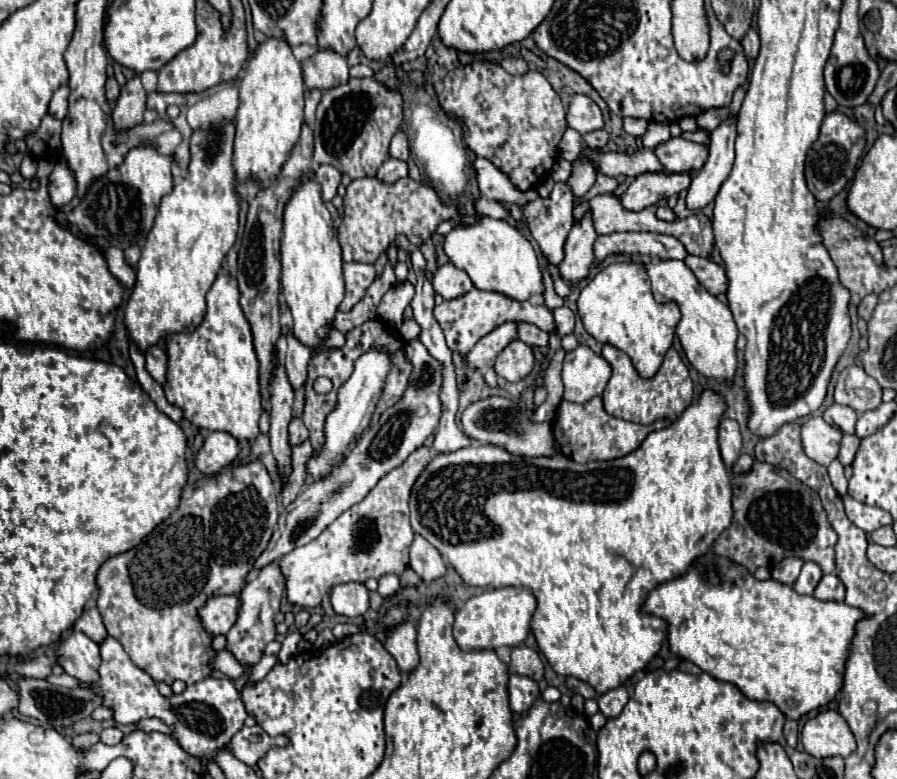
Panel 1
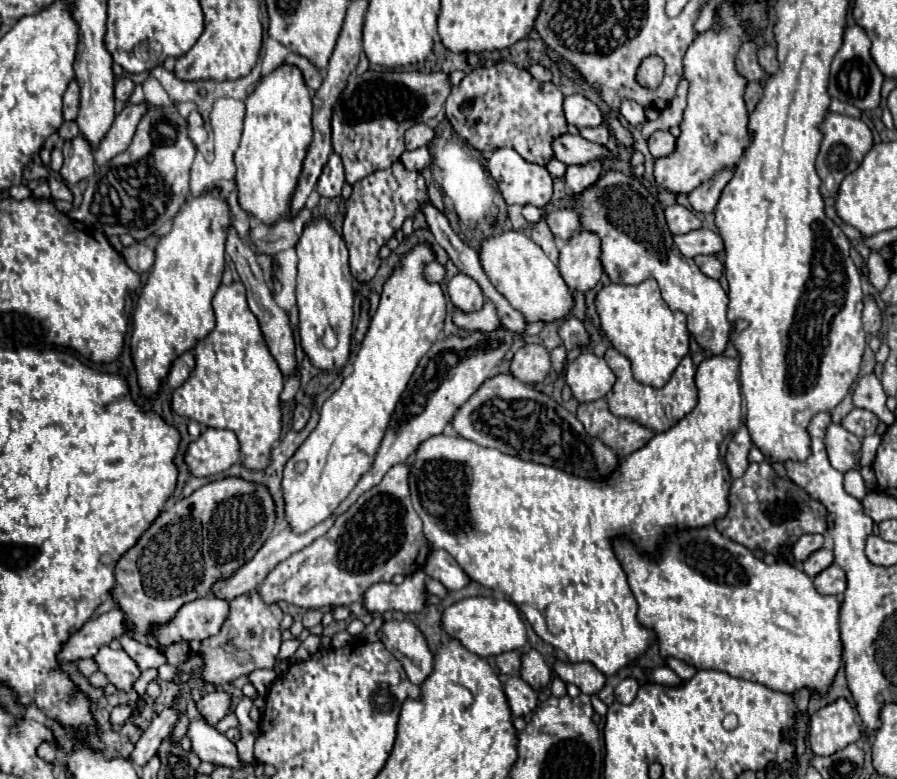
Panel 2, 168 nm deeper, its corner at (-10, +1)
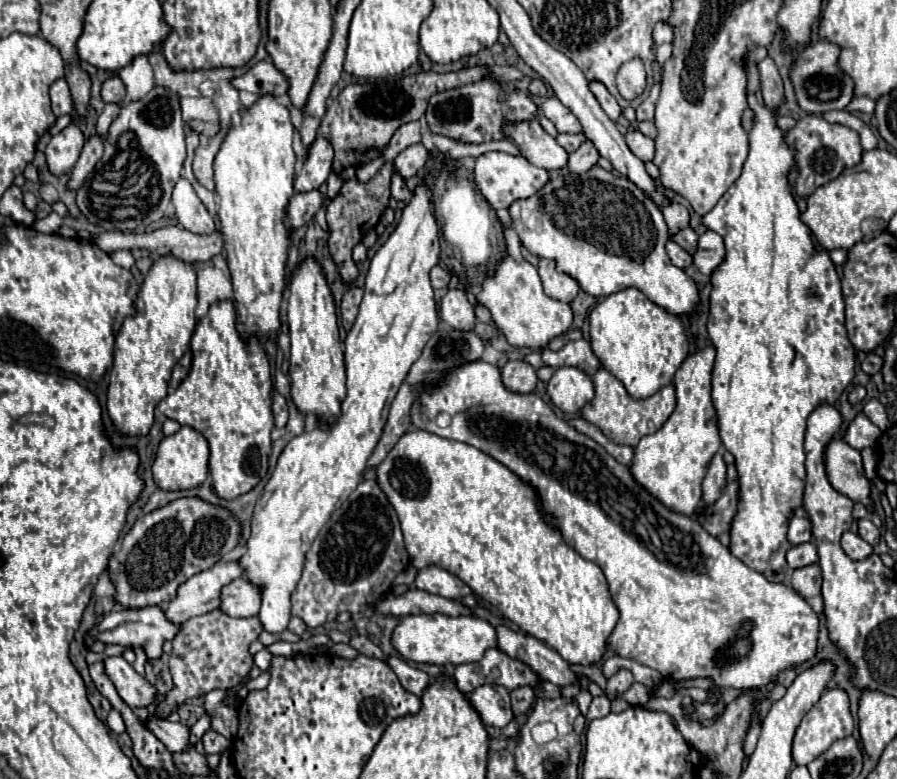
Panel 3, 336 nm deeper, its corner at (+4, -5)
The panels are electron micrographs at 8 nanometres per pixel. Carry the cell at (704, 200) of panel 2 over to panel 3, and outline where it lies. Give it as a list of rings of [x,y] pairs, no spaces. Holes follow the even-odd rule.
[[[670,202],[670,206],[664,206],[664,208],[662,208],[662,214],[664,214],[664,220],[666,220],[670,232],[676,232],[676,230],[688,226],[690,212],[688,212],[688,208],[682,206],[682,204]]]

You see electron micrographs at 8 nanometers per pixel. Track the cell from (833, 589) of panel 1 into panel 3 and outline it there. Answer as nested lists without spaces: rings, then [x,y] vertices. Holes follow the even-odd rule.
[[[810,564],[810,566],[794,570],[792,586],[806,600],[812,598],[812,596],[820,596],[820,588],[822,588],[822,570],[820,570],[820,566]]]

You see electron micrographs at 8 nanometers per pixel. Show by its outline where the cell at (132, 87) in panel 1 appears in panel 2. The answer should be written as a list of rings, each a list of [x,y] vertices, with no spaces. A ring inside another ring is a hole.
[[[138,104],[138,106],[126,106],[114,120],[112,128],[108,130],[108,134],[100,140],[94,156],[96,156],[96,164],[102,166],[108,160],[112,160],[112,156],[124,152],[124,148],[128,148],[128,144],[132,142],[132,136],[136,132],[136,124],[140,122],[140,116],[144,114],[146,104]]]

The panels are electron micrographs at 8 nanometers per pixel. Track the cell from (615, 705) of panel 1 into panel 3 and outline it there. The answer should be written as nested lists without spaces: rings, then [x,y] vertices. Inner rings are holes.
[[[620,670],[620,672],[614,674],[612,678],[608,678],[608,686],[606,686],[606,690],[604,690],[606,698],[608,698],[608,700],[616,700],[618,694],[624,694],[624,692],[632,686],[632,682],[634,682],[632,674],[630,674],[628,670]]]

